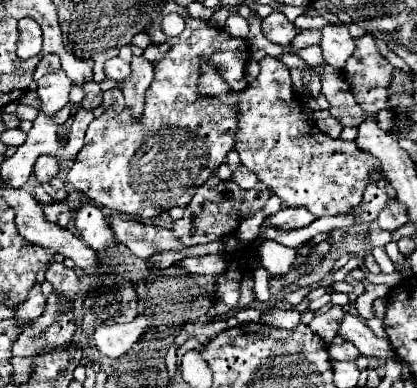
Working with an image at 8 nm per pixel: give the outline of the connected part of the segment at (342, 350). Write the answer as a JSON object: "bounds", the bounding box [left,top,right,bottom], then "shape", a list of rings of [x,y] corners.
{"bounds":[328,342,360,360],"shape":[[[342,342],[342,344],[332,344],[328,348],[328,354],[336,360],[356,360],[360,356],[360,352],[356,350],[356,346],[352,342]]]}

